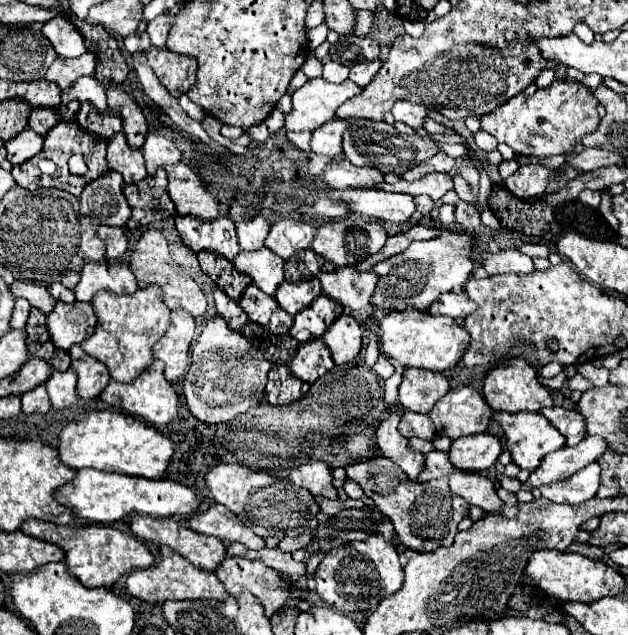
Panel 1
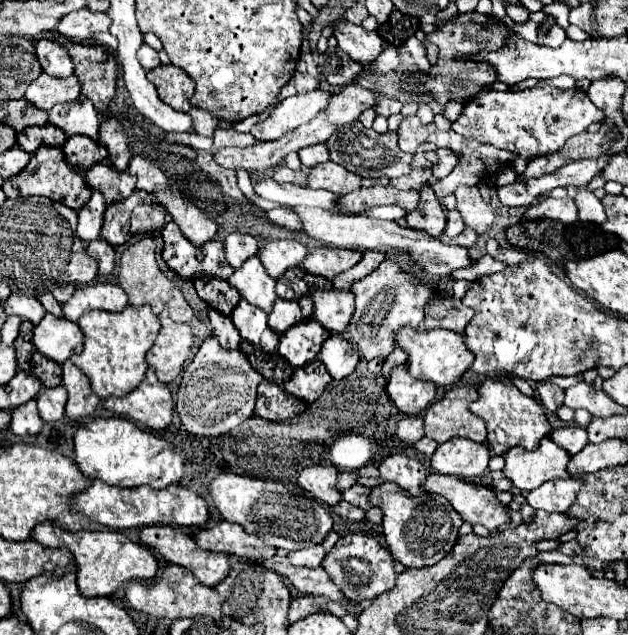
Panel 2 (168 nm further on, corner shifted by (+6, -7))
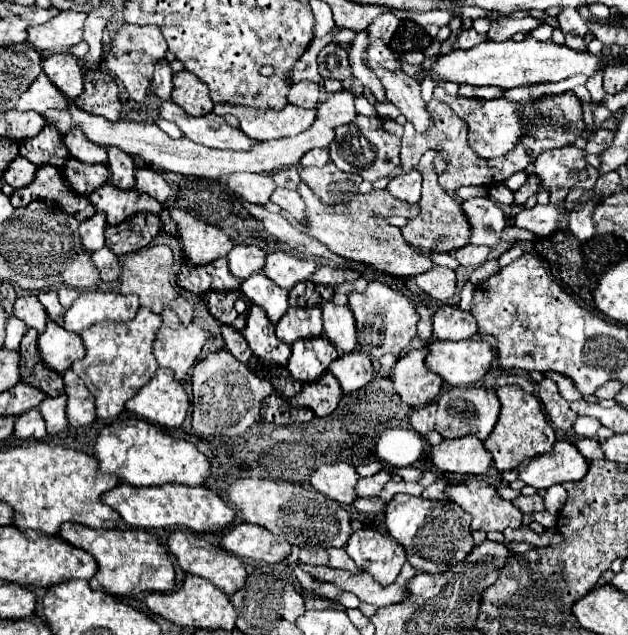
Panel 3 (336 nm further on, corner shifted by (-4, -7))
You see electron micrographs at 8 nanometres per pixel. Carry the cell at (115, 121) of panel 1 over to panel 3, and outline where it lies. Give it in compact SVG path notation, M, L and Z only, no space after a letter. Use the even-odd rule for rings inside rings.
M69 158L63 168L63 176L75 192L89 196L109 180L109 168L107 164L79 164L79 160Z

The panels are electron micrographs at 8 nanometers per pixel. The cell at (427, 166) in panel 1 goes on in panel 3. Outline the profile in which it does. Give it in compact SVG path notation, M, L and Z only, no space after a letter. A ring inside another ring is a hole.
M415 169L397 176L389 182L387 190L391 190L397 198L403 198L410 204L418 203L421 198L422 175Z

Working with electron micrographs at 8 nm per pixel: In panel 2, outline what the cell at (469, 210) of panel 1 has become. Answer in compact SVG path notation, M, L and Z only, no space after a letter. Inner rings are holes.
M467 226L459 236L455 236L449 244L455 244L455 246L465 246L465 248L471 248L471 246L475 246L475 242L477 242L477 234Z

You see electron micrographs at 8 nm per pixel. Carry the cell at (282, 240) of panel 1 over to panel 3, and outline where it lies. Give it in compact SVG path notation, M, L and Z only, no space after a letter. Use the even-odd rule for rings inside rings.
M281 250L267 254L265 266L263 266L263 274L285 290L291 290L297 282L309 280L309 276L315 270L317 270L317 262L299 258L299 256L281 252Z

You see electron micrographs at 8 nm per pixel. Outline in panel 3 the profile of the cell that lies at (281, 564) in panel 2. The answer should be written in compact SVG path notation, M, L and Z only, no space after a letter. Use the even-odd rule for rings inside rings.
M302 563L299 564L299 567L305 573L311 574L315 580L331 582L331 584L339 586L341 590L353 592L361 602L373 604L377 608L397 604L397 602L407 598L407 588L403 586L403 582L395 582L395 584L383 588L369 574L361 574L361 572L351 574L351 572L335 570L329 566L311 566Z

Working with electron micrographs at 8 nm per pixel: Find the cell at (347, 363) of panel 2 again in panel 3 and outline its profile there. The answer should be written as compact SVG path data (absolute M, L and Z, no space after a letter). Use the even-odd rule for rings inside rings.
M349 352L333 360L329 372L339 380L343 392L353 392L371 380L373 366L369 356L363 356L361 352Z

